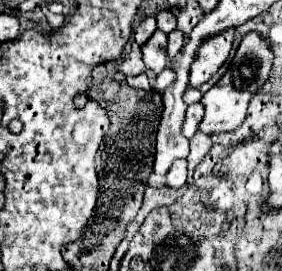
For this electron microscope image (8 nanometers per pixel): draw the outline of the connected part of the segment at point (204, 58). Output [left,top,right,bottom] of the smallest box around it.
[188,29,234,89]

